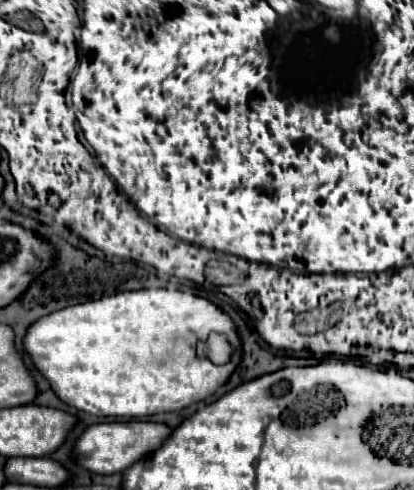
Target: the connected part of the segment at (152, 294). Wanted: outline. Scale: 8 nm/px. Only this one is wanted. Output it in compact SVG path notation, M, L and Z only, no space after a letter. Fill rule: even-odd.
M150 288L118 292L42 316L26 330L22 346L32 358L34 368L48 380L50 388L64 404L94 416L138 418L158 412L182 410L194 404L194 400L212 396L218 386L222 386L230 378L241 360L241 357L236 357L238 352L234 352L230 362L222 366L210 362L210 358L198 358L196 346L200 340L204 342L204 338L208 338L211 332L226 334L231 346L236 350L241 349L241 340L234 322L218 306L214 306L206 298L198 298L180 290Z

